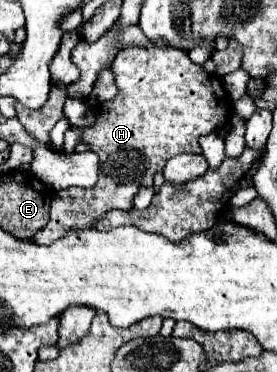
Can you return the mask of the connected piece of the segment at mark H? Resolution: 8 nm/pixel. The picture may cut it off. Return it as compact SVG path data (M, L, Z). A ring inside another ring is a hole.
M125 47L117 53L113 61L113 71L119 83L119 95L111 103L103 103L97 109L97 123L83 129L85 143L93 147L93 151L101 159L101 175L99 183L91 189L71 187L65 191L57 191L51 201L51 219L43 231L35 235L35 241L53 243L65 231L91 229L93 221L101 219L107 211L113 209L131 209L133 197L141 187L153 185L153 175L163 171L165 163L179 153L201 153L199 135L207 135L227 123L227 115L231 113L231 101L225 97L221 79L217 75L207 73L201 65L195 65L187 53L165 47Z

